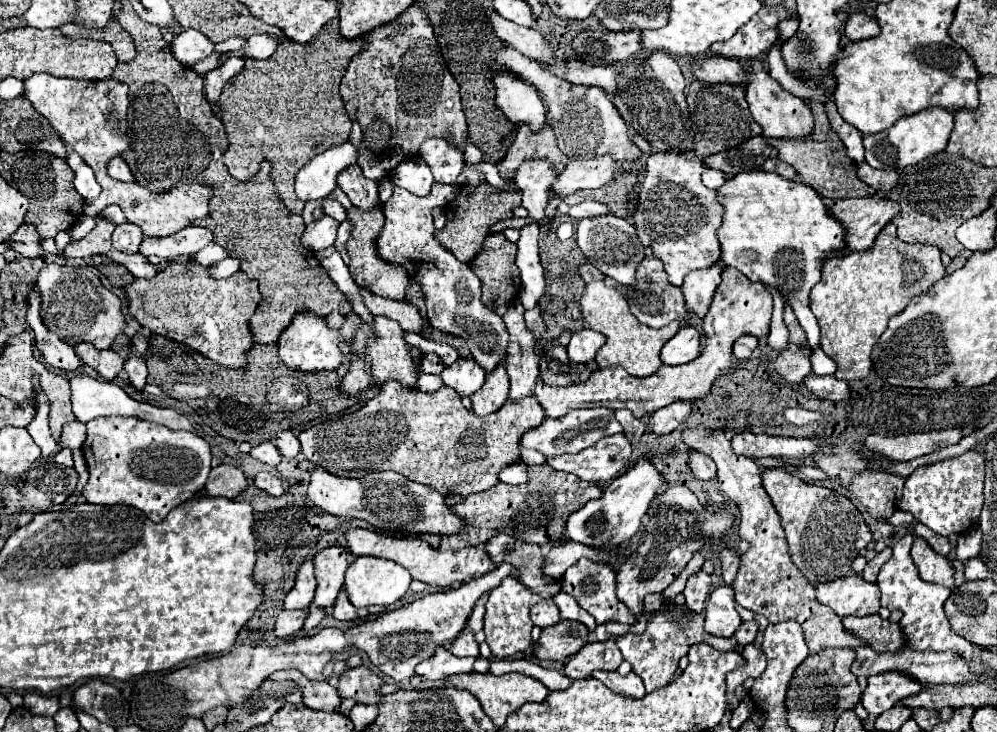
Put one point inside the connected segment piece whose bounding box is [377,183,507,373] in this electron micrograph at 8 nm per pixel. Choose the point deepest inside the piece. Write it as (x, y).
(452, 291)

